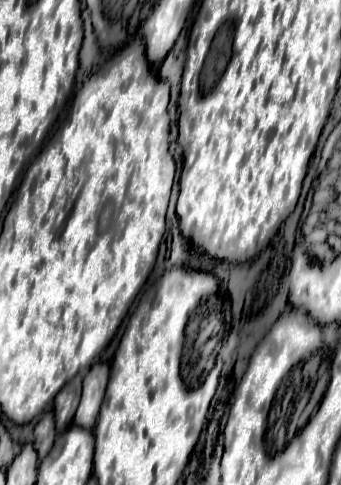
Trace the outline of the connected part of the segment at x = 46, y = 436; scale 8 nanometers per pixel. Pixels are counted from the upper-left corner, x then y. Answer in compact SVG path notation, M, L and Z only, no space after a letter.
M46 412L40 422L36 424L34 428L34 434L36 434L36 440L34 440L34 448L38 452L38 458L42 460L48 450L52 448L54 444L54 436L56 436L56 428L54 428L54 412Z

